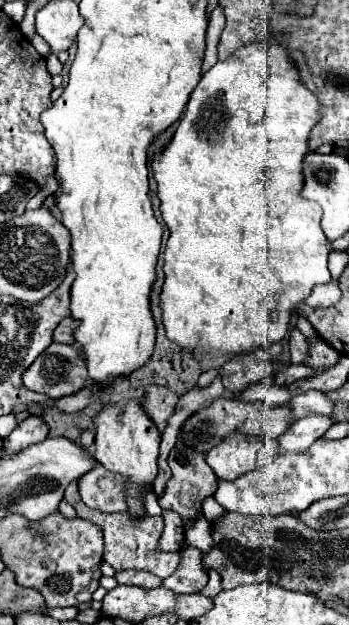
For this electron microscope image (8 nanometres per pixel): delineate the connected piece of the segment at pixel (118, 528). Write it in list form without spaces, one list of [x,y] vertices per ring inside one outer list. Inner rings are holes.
[[[72,482],[66,492],[64,492],[64,500],[68,500],[76,514],[80,518],[92,520],[94,524],[100,524],[104,530],[104,562],[110,564],[116,572],[120,570],[130,570],[130,568],[138,568],[138,570],[148,570],[160,578],[168,578],[180,564],[180,554],[178,552],[168,552],[168,554],[160,554],[158,548],[158,540],[162,536],[164,530],[164,520],[162,518],[144,518],[140,522],[132,522],[130,518],[126,518],[126,514],[106,514],[100,510],[92,510],[88,508],[80,494],[78,494],[78,482]]]

